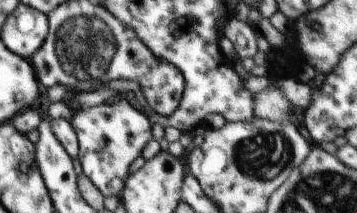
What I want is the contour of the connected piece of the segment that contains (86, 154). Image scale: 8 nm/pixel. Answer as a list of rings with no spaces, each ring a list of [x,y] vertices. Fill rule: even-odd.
[[[127,101],[104,103],[99,106],[79,107],[68,119],[78,137],[79,161],[82,170],[104,197],[117,197],[129,179],[130,165],[142,156],[142,151],[153,135],[149,117]]]

